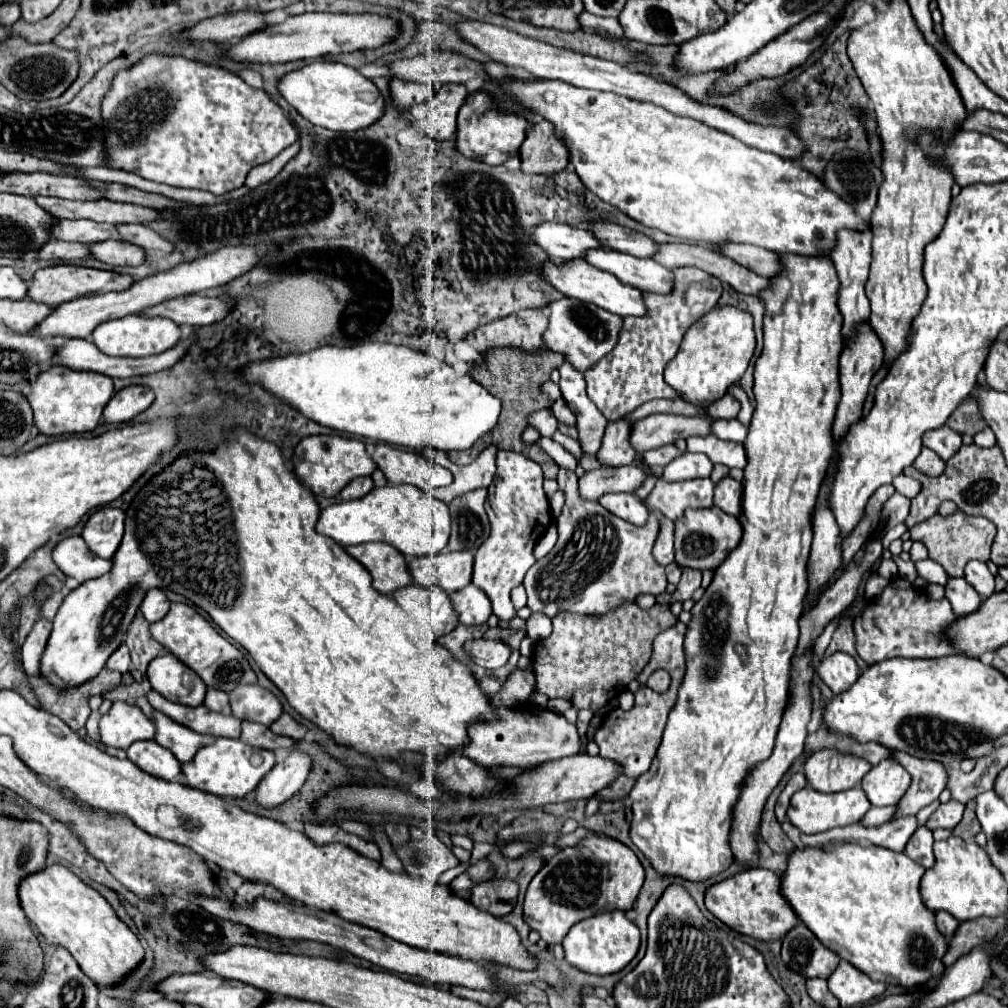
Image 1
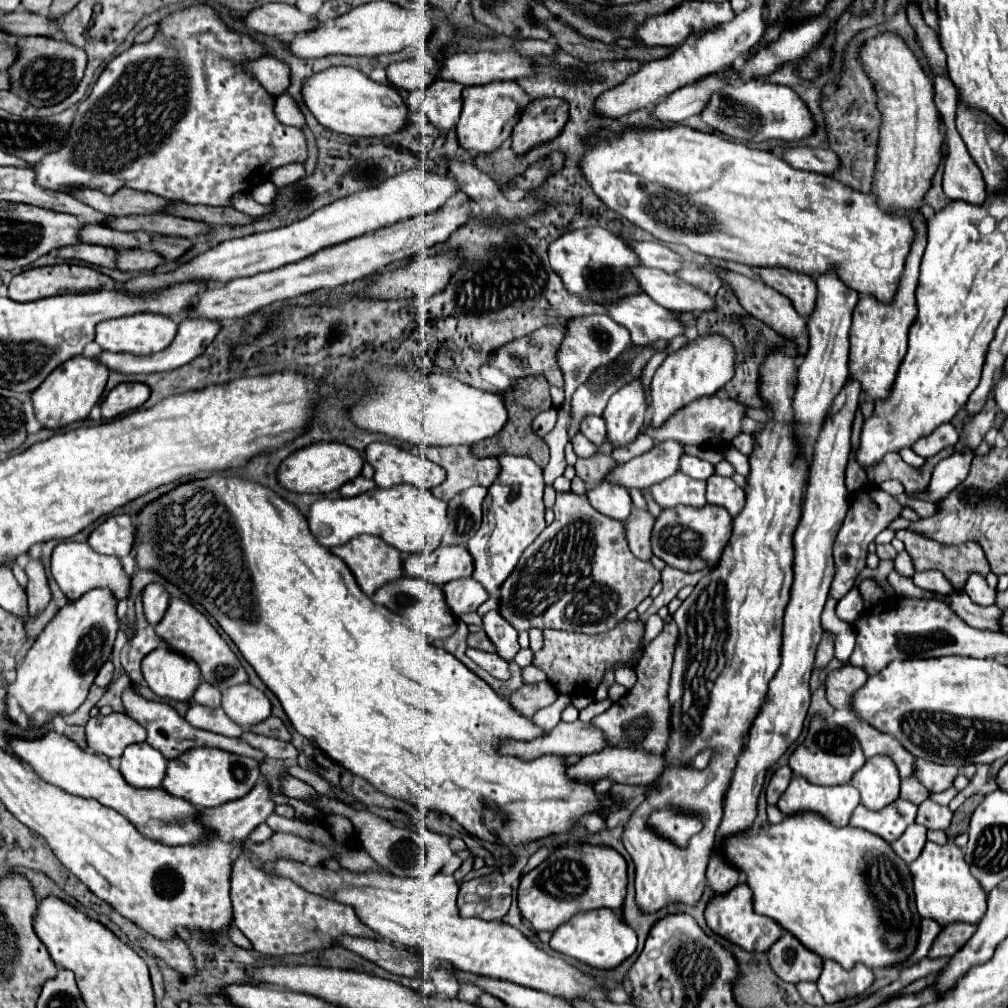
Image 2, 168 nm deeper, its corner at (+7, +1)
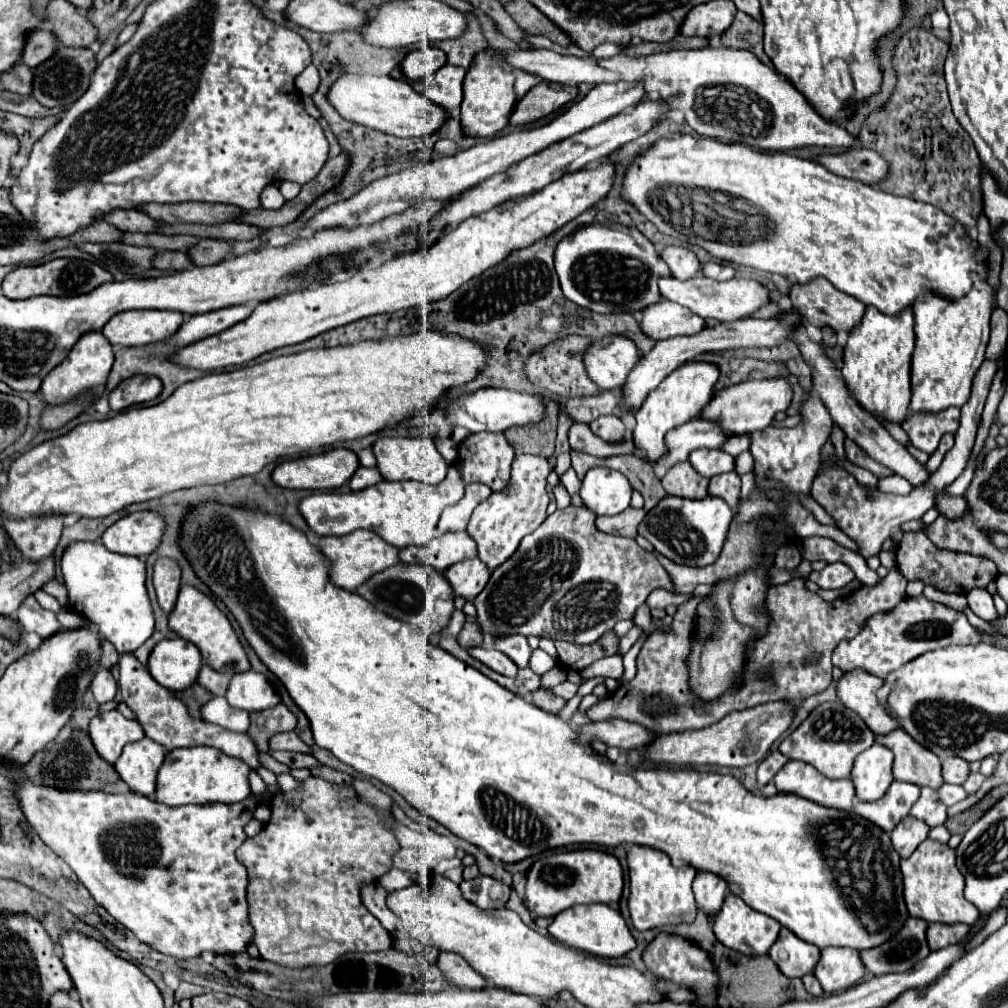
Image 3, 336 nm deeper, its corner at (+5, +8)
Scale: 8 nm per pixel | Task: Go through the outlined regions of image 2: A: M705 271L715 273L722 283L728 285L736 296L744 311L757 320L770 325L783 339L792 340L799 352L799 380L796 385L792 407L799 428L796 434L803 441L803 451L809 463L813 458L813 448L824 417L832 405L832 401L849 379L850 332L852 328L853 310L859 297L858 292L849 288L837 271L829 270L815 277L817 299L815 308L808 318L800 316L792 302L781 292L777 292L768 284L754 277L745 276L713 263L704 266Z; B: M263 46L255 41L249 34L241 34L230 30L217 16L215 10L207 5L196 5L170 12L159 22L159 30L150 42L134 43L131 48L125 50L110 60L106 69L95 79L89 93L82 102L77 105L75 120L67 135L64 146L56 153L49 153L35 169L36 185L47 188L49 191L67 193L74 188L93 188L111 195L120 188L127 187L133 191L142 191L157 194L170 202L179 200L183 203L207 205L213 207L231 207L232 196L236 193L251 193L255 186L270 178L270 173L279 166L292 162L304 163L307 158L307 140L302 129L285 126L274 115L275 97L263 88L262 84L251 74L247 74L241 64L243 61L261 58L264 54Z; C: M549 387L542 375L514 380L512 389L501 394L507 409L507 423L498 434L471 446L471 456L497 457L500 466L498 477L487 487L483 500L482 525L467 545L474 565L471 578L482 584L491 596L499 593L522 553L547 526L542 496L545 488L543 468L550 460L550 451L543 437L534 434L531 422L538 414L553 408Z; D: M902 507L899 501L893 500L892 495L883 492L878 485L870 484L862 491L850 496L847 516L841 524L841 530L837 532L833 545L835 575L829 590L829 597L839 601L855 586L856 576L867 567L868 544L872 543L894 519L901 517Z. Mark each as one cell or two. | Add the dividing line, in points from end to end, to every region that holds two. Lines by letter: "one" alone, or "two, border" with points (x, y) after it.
A: two, border (806, 318), (808, 346), (807, 351), (800, 358)
B: one
C: two, border (496, 456), (504, 453), (526, 455), (542, 468)
D: one

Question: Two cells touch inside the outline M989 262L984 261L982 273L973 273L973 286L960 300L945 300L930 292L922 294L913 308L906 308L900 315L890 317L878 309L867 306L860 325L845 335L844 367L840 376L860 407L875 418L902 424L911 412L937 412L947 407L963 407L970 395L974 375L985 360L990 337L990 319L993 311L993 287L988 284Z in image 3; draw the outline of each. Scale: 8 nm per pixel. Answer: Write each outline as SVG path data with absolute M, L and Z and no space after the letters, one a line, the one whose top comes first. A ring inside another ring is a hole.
M984 261L982 273L973 273L973 286L960 300L945 300L930 292L922 294L913 305L915 349L911 357L911 402L909 412L937 412L947 407L963 407L970 395L974 375L985 360L990 337L990 319L993 311L993 287L988 284L989 262Z
M867 306L860 325L845 335L844 367L840 376L860 407L875 418L902 424L909 417L911 402L911 357L915 349L913 308L890 317Z

